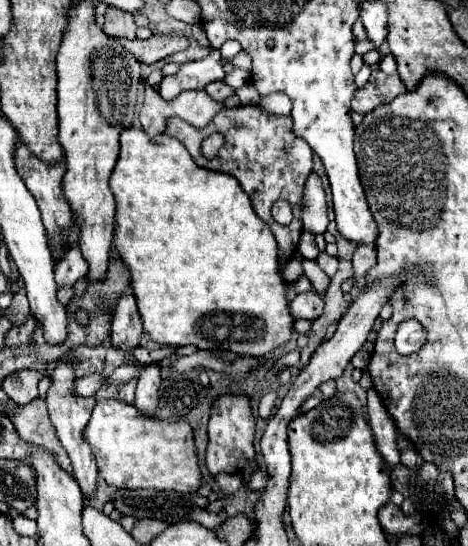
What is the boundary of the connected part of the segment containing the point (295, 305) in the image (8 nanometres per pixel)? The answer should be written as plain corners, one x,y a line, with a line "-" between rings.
307,291
307,293
299,293
291,303
291,315
295,319
307,319
307,321
315,321
321,313
323,313
323,297
317,295
315,291

